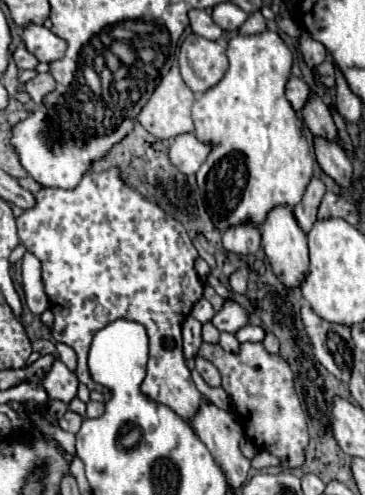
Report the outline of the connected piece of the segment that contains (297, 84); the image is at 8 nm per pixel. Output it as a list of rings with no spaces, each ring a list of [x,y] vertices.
[[[292,76],[292,78],[286,82],[286,98],[288,98],[288,102],[292,104],[294,110],[302,110],[302,106],[304,106],[304,102],[308,100],[310,92],[312,92],[310,86],[308,86],[302,78]]]

